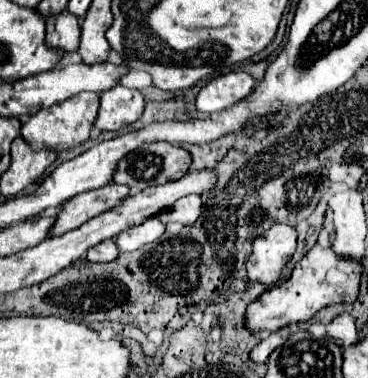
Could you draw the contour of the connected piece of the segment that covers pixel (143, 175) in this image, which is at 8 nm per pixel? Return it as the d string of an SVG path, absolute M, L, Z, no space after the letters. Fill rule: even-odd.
M152 143L120 161L114 183L128 185L134 195L146 187L184 177L184 173L190 169L190 161L190 153L182 147Z

